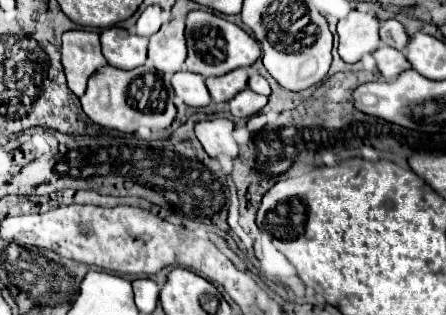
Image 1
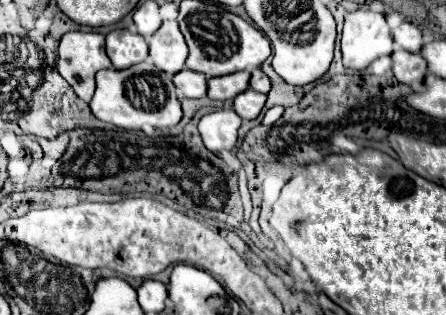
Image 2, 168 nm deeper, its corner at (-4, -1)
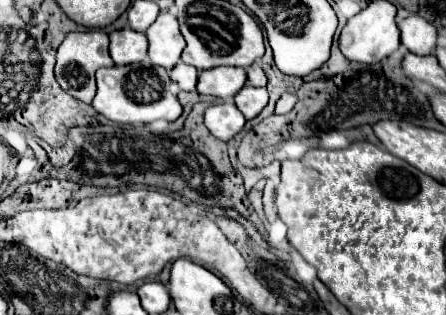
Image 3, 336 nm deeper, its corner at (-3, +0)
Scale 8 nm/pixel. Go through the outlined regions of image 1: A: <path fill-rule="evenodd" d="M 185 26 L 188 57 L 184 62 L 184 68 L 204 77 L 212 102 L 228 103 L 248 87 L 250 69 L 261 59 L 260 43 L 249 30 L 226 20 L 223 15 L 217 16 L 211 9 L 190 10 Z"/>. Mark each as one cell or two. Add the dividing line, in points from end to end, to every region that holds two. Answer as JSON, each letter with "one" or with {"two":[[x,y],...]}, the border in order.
{"A":{"two":[[250,68],[243,66],[219,76],[208,76],[205,79]]}}

